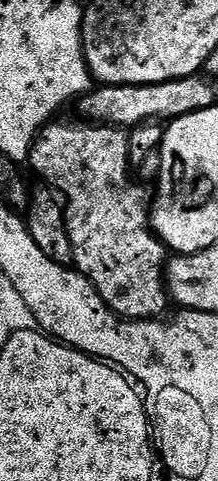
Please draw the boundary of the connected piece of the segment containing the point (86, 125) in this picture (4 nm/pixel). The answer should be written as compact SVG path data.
M51 122L39 131L30 148L28 163L43 176L45 183L53 188L62 197L66 206L66 229L68 238L72 242L72 254L74 255L73 267L81 272L88 282L92 282L94 289L100 294L100 298L108 305L122 320L156 320L167 315L166 304L168 305L168 293L166 291L166 266L168 263L168 249L159 240L158 235L153 232L150 226L150 210L152 207L151 197L146 197L147 189L141 183L130 181L132 169L128 150L130 149L130 137L121 128L111 128L104 124L91 124L89 122L77 122L78 124L58 124Z

